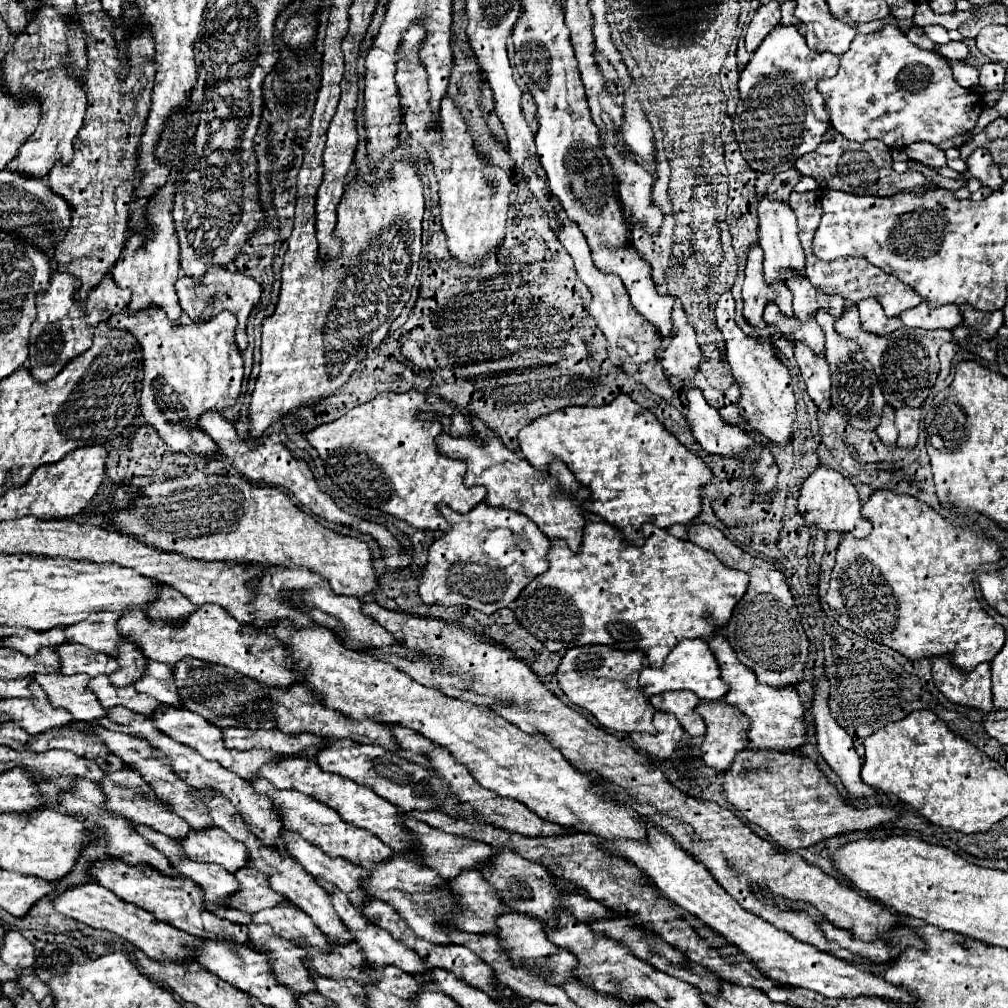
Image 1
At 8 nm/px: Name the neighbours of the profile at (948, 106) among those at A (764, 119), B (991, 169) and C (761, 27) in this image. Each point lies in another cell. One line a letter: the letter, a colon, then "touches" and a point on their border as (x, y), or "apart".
A: touches (822, 93)
B: apart
C: apart

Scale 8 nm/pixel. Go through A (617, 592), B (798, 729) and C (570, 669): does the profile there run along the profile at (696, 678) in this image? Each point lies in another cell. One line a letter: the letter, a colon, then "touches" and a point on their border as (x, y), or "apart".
A: touches (673, 648)
B: touches (719, 669)
C: touches (640, 684)

